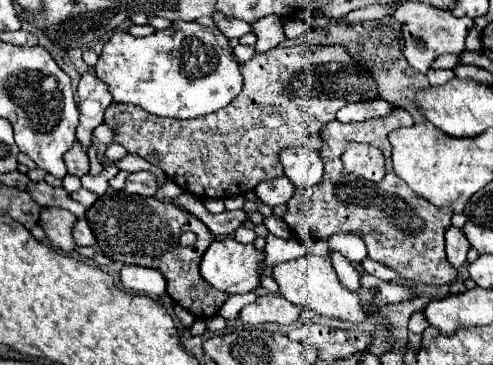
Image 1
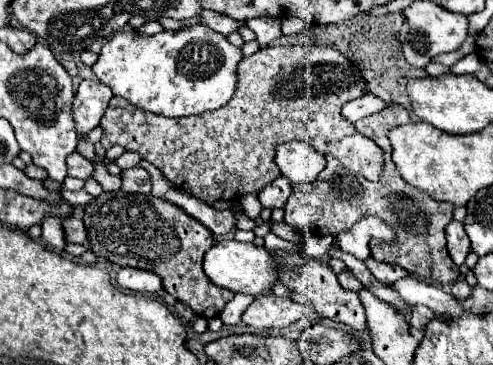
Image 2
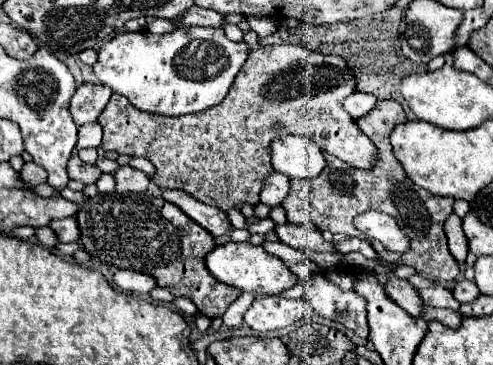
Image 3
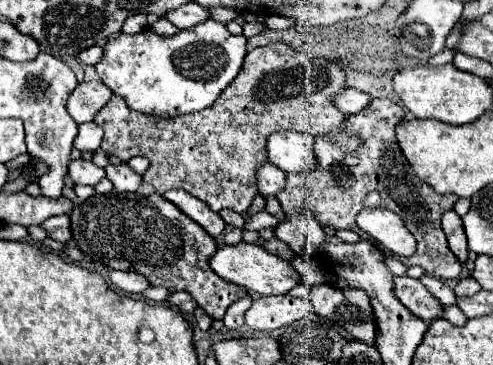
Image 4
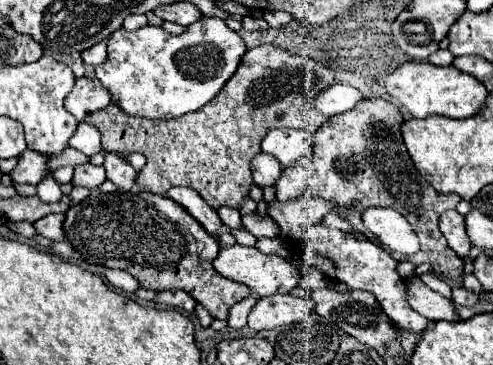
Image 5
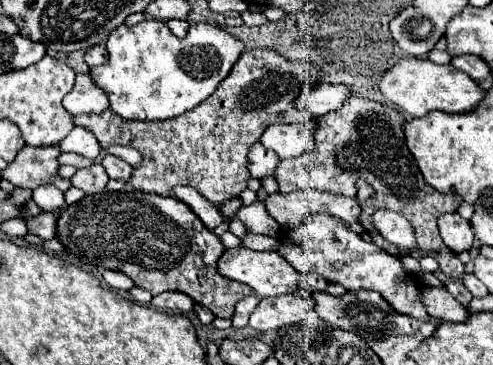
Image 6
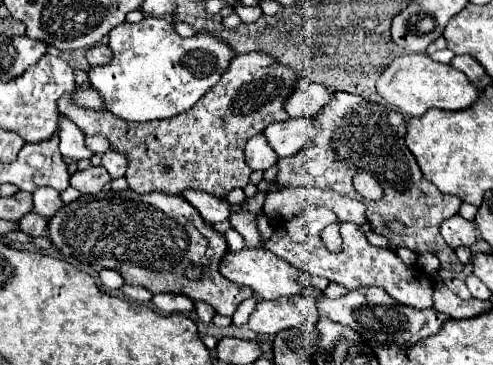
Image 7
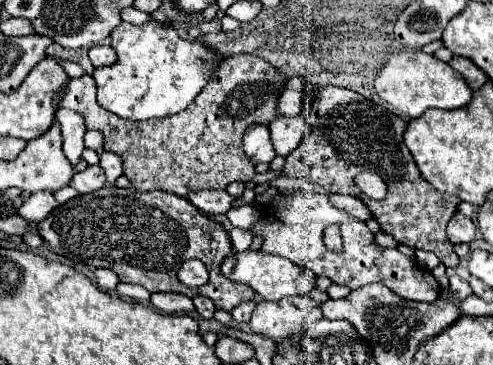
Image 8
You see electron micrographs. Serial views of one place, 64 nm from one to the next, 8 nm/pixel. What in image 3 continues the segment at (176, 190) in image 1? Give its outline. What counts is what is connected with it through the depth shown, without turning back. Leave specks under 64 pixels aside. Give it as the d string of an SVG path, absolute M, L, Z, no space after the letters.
M130 158L128 162L132 168L142 170L146 176L154 176L154 164L148 158Z

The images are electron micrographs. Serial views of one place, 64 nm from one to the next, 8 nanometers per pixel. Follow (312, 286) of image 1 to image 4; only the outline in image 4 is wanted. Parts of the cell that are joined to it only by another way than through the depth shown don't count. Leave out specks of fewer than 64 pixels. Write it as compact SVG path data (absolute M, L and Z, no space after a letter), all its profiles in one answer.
M320 284L310 288L310 300L318 316L338 322L356 340L368 346L376 346L378 328L366 292L354 288L342 290L330 284Z

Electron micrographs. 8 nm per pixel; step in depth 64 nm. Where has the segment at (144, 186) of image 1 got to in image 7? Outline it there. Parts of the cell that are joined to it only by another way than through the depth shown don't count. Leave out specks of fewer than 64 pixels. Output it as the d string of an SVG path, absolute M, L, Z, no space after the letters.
M108 150L108 152L102 156L102 166L108 170L110 178L116 180L116 178L120 178L120 176L126 174L126 166L128 166L128 162L126 162L124 156L120 156L118 152Z

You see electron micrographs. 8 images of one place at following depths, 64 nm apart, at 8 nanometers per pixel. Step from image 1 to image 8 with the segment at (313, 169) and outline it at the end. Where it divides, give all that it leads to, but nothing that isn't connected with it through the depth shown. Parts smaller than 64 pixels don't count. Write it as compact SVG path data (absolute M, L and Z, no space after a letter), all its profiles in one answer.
M278 116L270 122L270 136L276 154L288 156L292 150L300 146L300 140L304 138L304 116Z

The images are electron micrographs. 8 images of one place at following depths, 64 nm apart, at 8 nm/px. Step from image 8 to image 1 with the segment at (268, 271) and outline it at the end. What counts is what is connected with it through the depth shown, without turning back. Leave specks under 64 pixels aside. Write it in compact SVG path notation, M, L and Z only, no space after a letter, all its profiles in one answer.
M222 238L222 240L214 240L210 244L210 248L206 250L204 258L202 258L202 264L200 264L200 272L202 272L202 278L222 290L222 292L228 292L228 294L246 294L246 292L252 292L260 286L260 268L266 260L266 254L262 250L256 250L254 244L240 244L236 242L234 238Z

